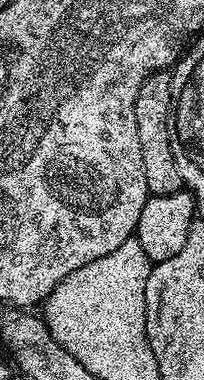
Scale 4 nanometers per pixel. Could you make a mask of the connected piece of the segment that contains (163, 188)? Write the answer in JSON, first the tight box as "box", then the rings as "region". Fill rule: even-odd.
{"box":[134,71,184,197],"region":[[[161,71],[152,73],[138,87],[138,99],[134,103],[134,119],[138,123],[138,143],[142,143],[142,172],[146,174],[146,187],[153,197],[170,195],[184,189],[182,175],[178,175],[178,163],[174,163],[172,150],[172,75]]]}

